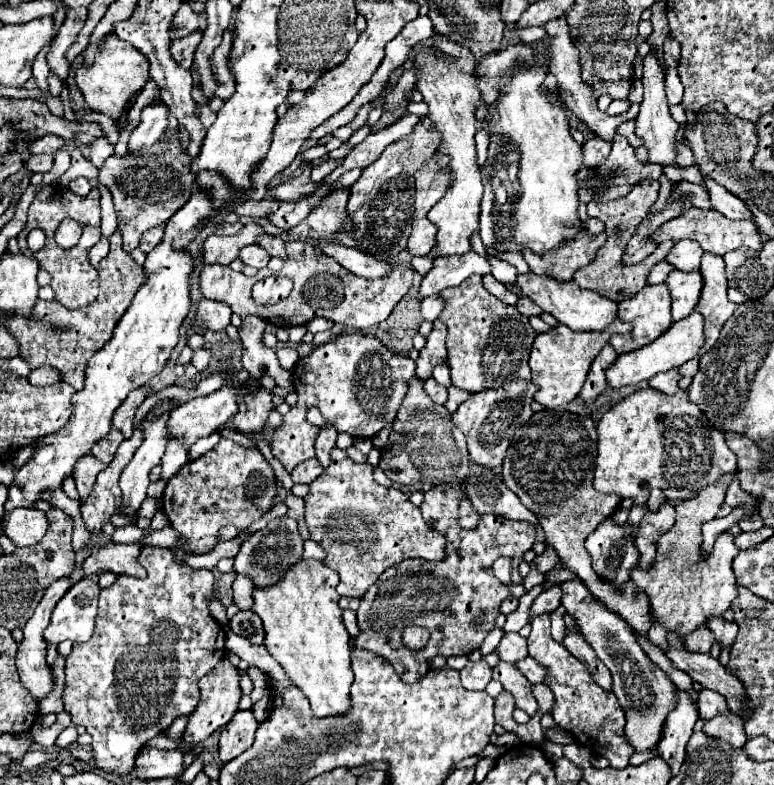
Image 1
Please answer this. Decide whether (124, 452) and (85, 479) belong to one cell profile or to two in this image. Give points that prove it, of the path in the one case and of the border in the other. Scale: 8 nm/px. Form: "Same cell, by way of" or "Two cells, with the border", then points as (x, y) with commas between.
Two cells, with the border (82, 503), (87, 502), (87, 498), (91, 496), (92, 489), (95, 487), (97, 481), (97, 476), (105, 468), (107, 468), (107, 465)

